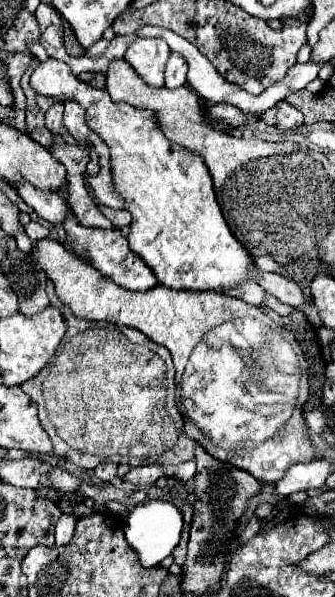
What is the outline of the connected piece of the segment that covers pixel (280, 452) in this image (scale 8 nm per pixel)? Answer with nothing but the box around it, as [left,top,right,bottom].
[31,239,315,483]

